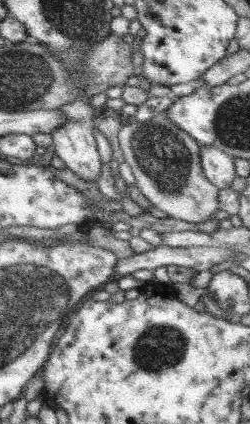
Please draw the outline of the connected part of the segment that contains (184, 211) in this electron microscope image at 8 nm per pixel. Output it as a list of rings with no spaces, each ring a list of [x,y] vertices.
[[[167,109],[147,121],[139,122],[132,118],[129,125],[121,126],[119,145],[121,151],[123,151],[125,163],[131,167],[131,171],[137,180],[139,191],[147,197],[151,205],[167,214],[169,218],[187,224],[197,224],[210,220],[212,214],[219,210],[219,189],[203,173],[200,162],[200,143],[173,123],[173,120],[169,119]]]

